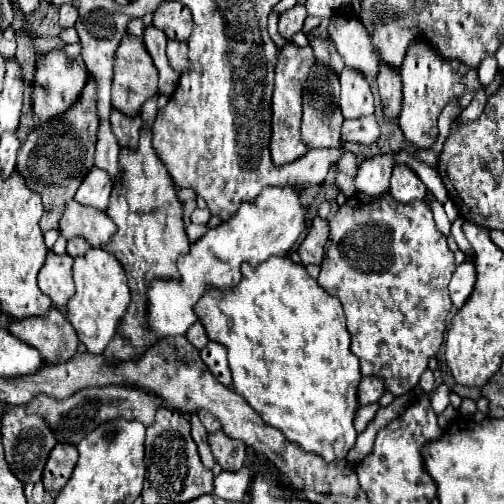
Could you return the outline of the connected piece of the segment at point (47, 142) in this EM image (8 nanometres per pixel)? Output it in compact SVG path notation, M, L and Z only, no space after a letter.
M91 77L83 87L79 99L71 105L71 109L31 129L31 133L27 135L27 139L23 141L17 153L15 171L21 173L29 189L39 193L43 199L45 211L39 221L43 233L49 229L59 229L59 219L65 211L67 201L73 199L75 191L79 189L81 181L87 177L89 169L95 167L95 143L97 143L97 125L99 125L95 103L97 103L97 89Z

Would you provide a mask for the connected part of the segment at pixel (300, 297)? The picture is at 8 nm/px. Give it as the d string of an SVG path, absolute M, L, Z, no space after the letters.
M269 257L267 261L263 261L261 265L257 265L255 269L245 263L243 269L243 279L237 287L229 287L229 289L207 289L203 293L203 297L199 299L197 303L197 317L199 321L203 323L205 327L205 333L211 341L215 343L221 343L223 347L227 347L227 359L229 359L229 369L233 373L233 391L239 393L261 417L267 425L279 429L287 441L291 443L297 443L301 449L305 449L307 453L315 453L315 455L321 455L325 461L333 461L335 453L333 453L333 443L337 437L345 437L345 445L347 447L353 447L355 445L355 439L357 439L357 433L355 433L355 427L353 427L353 417L355 417L355 411L359 409L359 403L357 403L357 385L361 381L361 371L359 371L359 361L357 357L353 357L349 345L351 345L351 335L347 333L345 329L345 313L343 313L343 305L341 301L337 301L337 297L325 293L325 289L321 289L317 285L317 281L313 277L309 277L309 273L305 271L303 265L299 263L293 263L289 257Z

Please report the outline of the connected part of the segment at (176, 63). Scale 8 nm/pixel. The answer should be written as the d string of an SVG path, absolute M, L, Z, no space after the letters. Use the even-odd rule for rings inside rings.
M169 41L167 43L167 59L169 65L183 73L189 69L189 61L187 61L187 43L179 43L179 41Z

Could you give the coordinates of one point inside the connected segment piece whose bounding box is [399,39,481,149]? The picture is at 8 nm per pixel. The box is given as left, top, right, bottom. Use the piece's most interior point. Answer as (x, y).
(427, 87)

